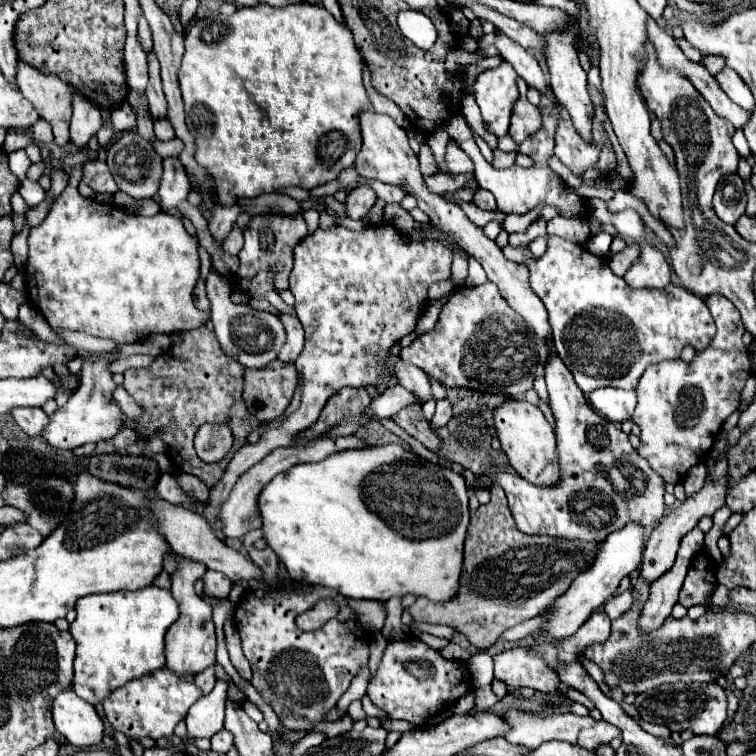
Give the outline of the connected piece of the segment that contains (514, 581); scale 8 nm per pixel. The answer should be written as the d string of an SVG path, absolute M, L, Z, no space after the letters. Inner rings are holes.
M492 485L490 495L490 503L480 505L480 509L470 515L458 595L448 599L448 603L418 597L408 607L416 623L452 625L480 649L492 647L506 629L542 615L554 599L564 595L570 583L592 565L598 549L594 543L574 545L564 539L526 535L518 531L512 519L502 487Z

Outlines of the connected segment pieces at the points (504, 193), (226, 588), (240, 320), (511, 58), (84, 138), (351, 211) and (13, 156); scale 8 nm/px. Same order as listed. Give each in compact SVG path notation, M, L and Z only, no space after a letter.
M556 107L542 109L542 121L544 121L542 129L518 147L520 153L526 153L534 159L536 165L532 169L524 169L518 165L512 165L508 169L494 169L490 163L486 163L486 159L482 157L482 153L474 141L474 135L472 135L472 131L462 115L458 115L456 119L450 119L450 123L446 125L446 131L448 131L450 139L454 139L470 155L470 159L474 161L474 167L476 167L474 177L476 177L478 185L482 189L488 189L496 197L500 211L525 214L540 203L544 203L544 205L558 207L560 215L564 215L564 217L582 217L586 213L586 199L580 197L574 187L564 185L564 181L548 167L548 159L550 159L552 149L554 149L554 131L556 131L556 123L558 123L558 109Z
M206 571L202 581L204 581L204 593L208 593L212 597L224 599L224 597L228 597L228 593L232 589L232 581L218 571Z
M214 267L210 269L208 279L206 279L206 293L212 303L212 317L210 319L214 323L214 333L222 345L222 351L228 357L236 359L246 369L262 369L262 367L266 367L266 363L276 359L276 355L286 339L284 327L278 317L274 317L268 311L252 309L250 305L232 303L230 291L228 291L228 281L224 281L224 277Z
M498 33L496 39L496 47L500 51L500 55L514 65L514 69L518 71L518 75L528 83L528 87L538 89L540 93L546 93L548 83L546 83L546 75L542 65L538 63L538 59L534 57L534 53L526 51L524 47L520 47L518 43L514 43L512 39L508 39L506 35Z
M72 89L72 121L70 121L70 141L76 143L80 149L88 145L88 141L98 133L102 127L100 111L88 99L82 99L78 91Z
M360 185L360 187L352 189L348 199L346 199L346 213L348 213L348 217L362 219L370 211L374 201L376 201L376 193L372 191L370 185Z
M18 151L18 153L10 153L10 171L18 177L18 181L26 179L26 171L32 165L32 161L28 159L26 151Z

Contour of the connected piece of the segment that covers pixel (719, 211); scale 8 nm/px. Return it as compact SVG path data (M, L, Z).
M738 173L724 175L714 193L714 211L724 221L734 225L746 211L746 191Z

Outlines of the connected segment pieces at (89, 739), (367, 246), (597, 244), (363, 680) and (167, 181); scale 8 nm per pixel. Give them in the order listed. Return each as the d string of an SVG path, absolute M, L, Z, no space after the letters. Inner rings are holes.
M68 687L62 691L52 705L54 713L54 725L56 729L78 749L94 747L102 741L104 735L104 723L98 717L94 705L86 703L78 695L74 695L74 689Z
M382 223L382 225L370 225L362 231L350 231L342 225L330 227L330 229L316 229L312 235L308 235L302 243L296 247L296 257L294 257L294 269L290 273L290 291L296 297L296 317L304 325L306 333L306 343L304 351L296 359L296 369L298 369L298 397L292 397L288 409L284 415L278 419L270 421L264 425L260 431L260 441L250 445L242 445L228 469L224 471L222 479L212 487L210 491L210 501L206 507L204 517L212 519L214 511L222 501L228 499L234 483L242 473L246 473L250 467L254 467L258 461L262 461L268 453L272 453L278 447L288 447L294 443L298 433L306 431L314 421L318 419L324 403L334 395L338 389L344 387L364 387L364 385L374 385L378 389L396 385L396 379L390 371L390 349L408 333L416 329L416 321L420 317L422 305L428 299L428 289L436 281L444 281L452 277L450 271L452 265L452 251L442 245L436 239L422 239L414 241L406 239L406 235L400 235L400 229Z
M598 233L598 235L592 235L584 247L592 253L592 255L598 255L598 257L606 257L610 253L610 243L612 243L612 235L608 233Z
M368 663L358 671L358 675L352 679L352 685L348 687L346 695L338 701L338 709L344 711L354 699L360 699L364 693L366 693L366 687L368 687L368 679L370 679L370 669L368 669Z
M178 157L164 159L164 175L158 191L158 201L162 211L168 213L168 209L176 209L182 201L186 201L190 189L192 185L180 159Z

